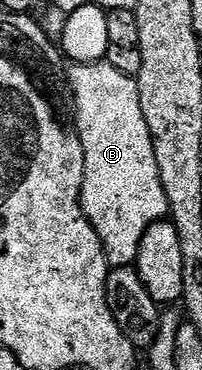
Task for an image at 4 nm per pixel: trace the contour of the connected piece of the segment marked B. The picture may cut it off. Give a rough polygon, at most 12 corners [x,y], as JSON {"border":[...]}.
{"border":[[66,66],[83,213],[111,267],[168,216],[139,83]]}

